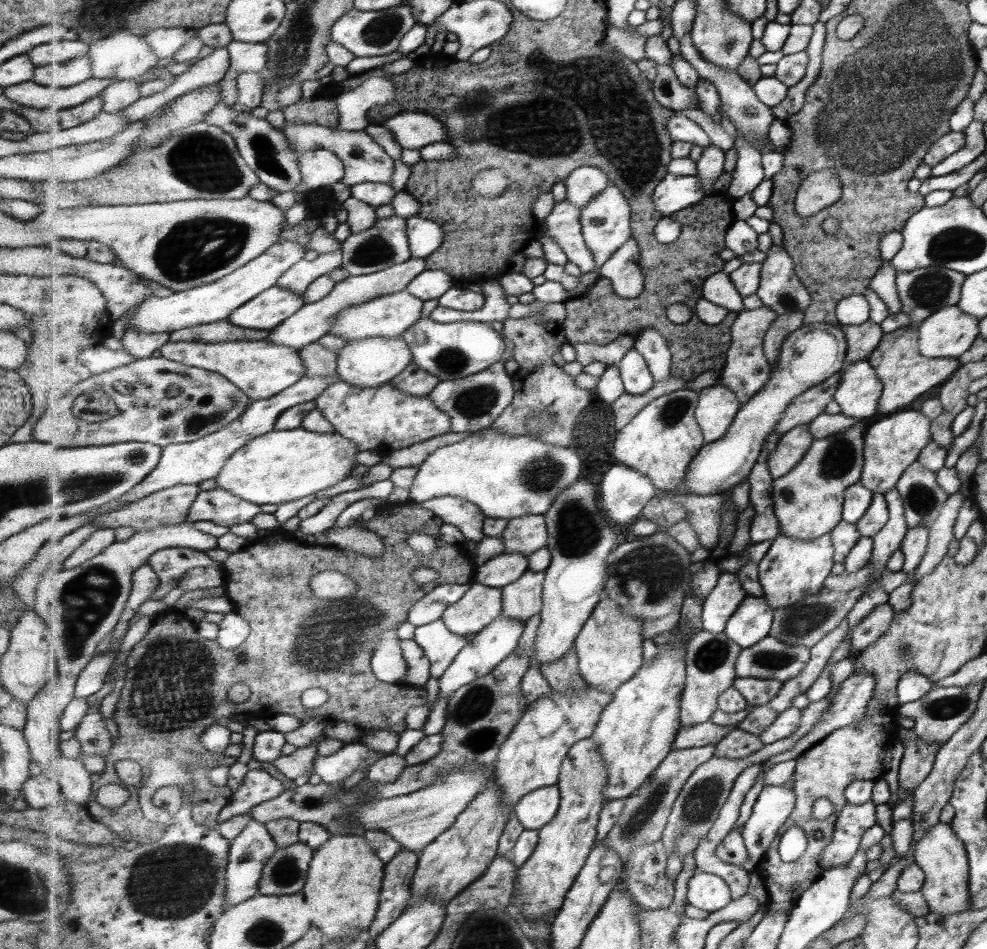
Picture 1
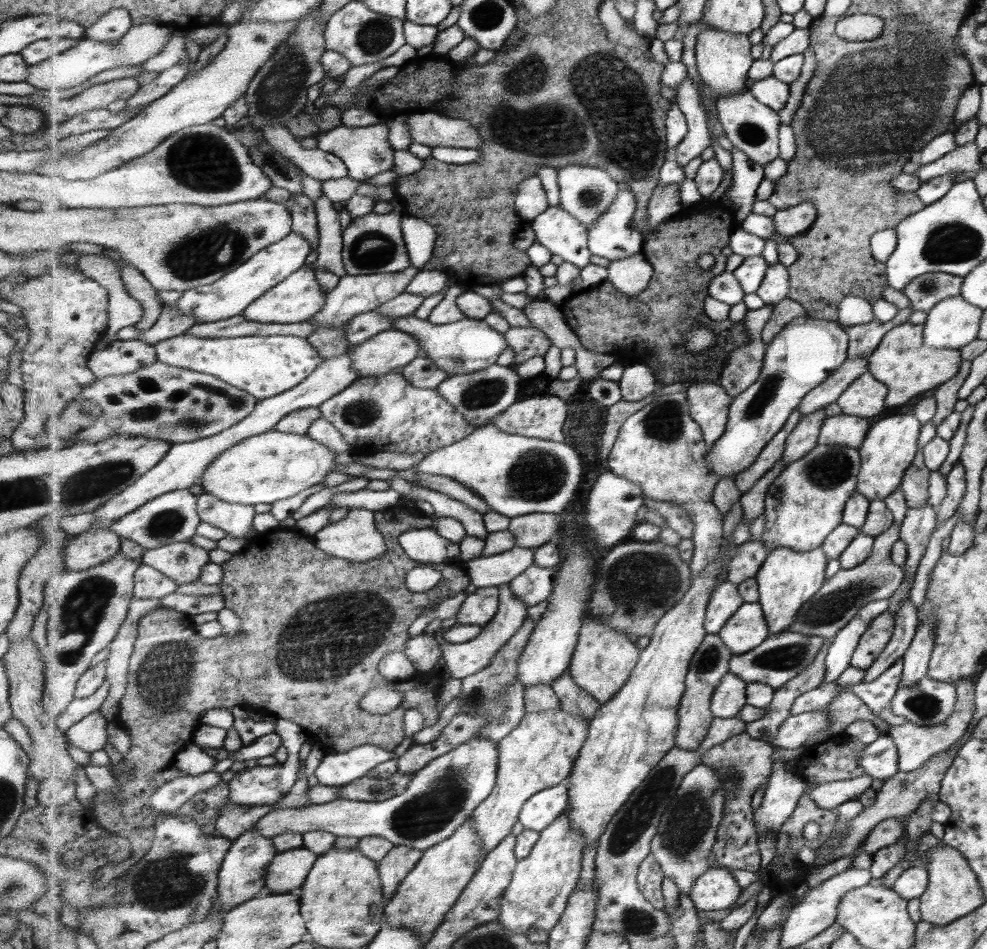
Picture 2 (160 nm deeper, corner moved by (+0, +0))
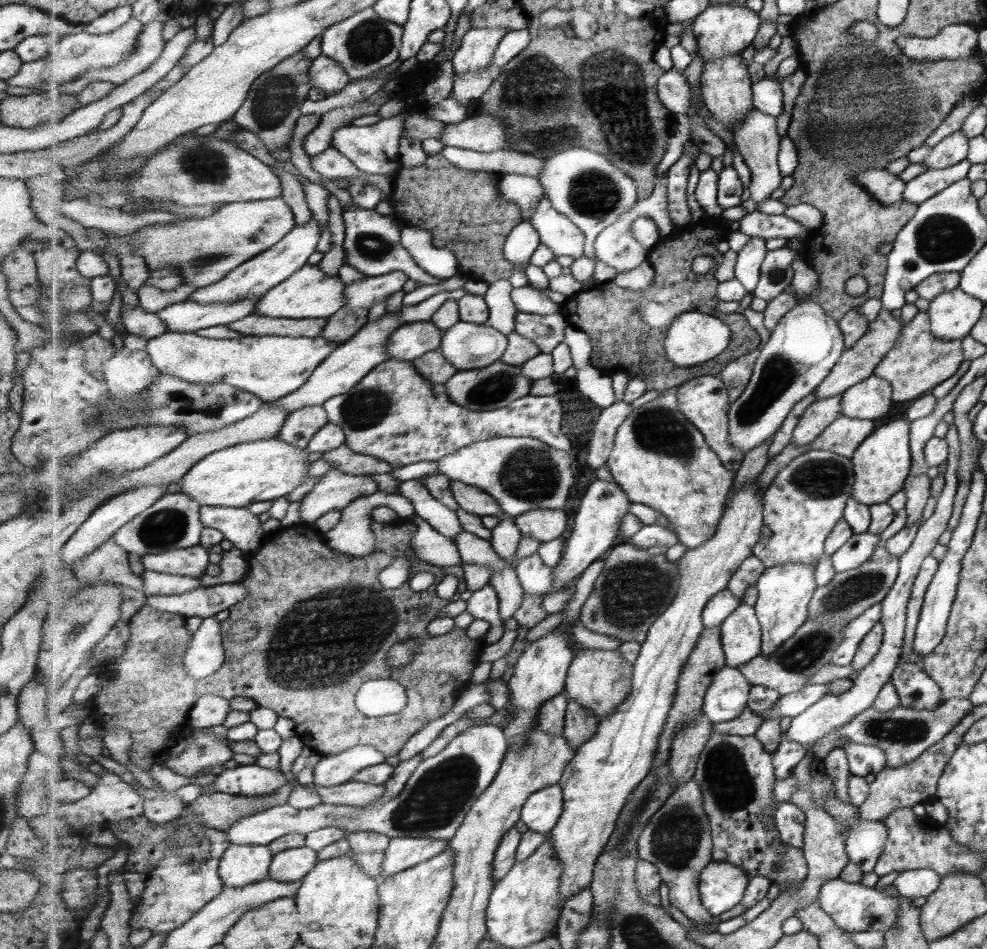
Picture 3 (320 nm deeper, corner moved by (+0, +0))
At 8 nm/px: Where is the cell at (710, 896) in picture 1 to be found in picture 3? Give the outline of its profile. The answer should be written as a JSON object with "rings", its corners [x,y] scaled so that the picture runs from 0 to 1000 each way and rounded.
{"rings":[[[737,907],[720,908],[711,917],[709,926],[711,952],[727,966],[752,950],[759,930],[754,915]]]}

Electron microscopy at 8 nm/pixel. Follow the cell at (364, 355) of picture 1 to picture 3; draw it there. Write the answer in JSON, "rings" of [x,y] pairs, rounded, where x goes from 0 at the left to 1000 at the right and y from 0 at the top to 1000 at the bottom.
{"rings":[[[425,338],[403,346],[392,359],[396,378],[419,380],[446,367],[450,348],[439,338]]]}

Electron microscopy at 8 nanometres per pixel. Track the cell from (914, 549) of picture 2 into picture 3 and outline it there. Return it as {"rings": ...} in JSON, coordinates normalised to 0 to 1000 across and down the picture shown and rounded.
{"rings":[[[919,502],[914,517],[917,518],[917,555],[929,555],[935,550],[933,542],[942,524],[942,505],[935,502]]]}

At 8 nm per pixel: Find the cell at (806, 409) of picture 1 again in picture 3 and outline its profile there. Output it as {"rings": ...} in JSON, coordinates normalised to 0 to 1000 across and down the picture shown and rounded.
{"rings":[[[895,326],[890,327],[889,333],[879,342],[880,349],[864,366],[853,371],[845,390],[827,409],[830,421],[852,416],[857,409],[864,408],[865,405],[872,404],[874,399],[880,398],[889,384],[897,377],[899,370],[905,365],[907,357],[910,356],[914,348],[914,341],[909,334],[909,330]]]}

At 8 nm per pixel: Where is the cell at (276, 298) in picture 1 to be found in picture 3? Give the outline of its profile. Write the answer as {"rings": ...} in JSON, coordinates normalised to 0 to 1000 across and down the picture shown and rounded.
{"rings":[[[311,277],[289,297],[271,307],[271,310],[262,315],[257,330],[277,335],[333,335],[351,322],[352,318],[351,299],[343,293],[343,290],[335,291],[327,287],[323,279]]]}

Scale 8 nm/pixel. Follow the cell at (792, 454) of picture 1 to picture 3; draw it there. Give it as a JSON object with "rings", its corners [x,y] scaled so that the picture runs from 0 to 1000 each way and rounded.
{"rings":[[[846,416],[842,419],[828,420],[820,427],[804,454],[803,468],[816,470],[829,464],[837,451],[850,440],[852,421],[853,416]]]}

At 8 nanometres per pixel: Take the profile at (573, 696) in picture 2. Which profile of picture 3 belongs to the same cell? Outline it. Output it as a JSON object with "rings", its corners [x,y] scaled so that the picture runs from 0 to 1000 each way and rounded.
{"rings":[[[573,728],[571,729],[571,733],[575,736],[575,745],[573,766],[570,772],[573,779],[578,781],[578,785],[586,789],[604,774],[608,758],[590,744],[581,733],[575,733]]]}

